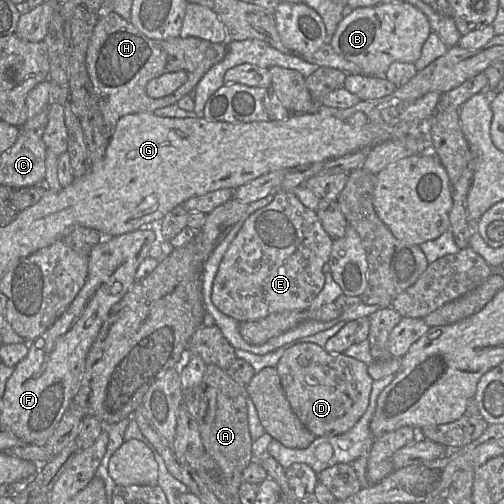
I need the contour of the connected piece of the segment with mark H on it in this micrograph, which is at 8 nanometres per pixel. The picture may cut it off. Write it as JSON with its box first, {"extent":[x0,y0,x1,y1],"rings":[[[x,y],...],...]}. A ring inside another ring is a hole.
{"extent":[86,10,227,128],"rings":[[[105,10],[99,18],[86,55],[87,70],[98,98],[105,123],[114,128],[123,116],[141,112],[153,113],[177,103],[195,90],[206,72],[221,62],[227,53],[227,43],[214,43],[197,37],[176,37],[156,40],[145,36],[130,20],[112,10]],[[185,71],[188,79],[174,93],[151,98],[146,93],[148,82],[165,73]]]}

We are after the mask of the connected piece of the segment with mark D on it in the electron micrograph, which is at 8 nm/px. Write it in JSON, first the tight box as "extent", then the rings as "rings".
{"extent":[276,343,374,437],"rings":[[[301,343],[284,352],[276,369],[293,413],[315,437],[347,432],[368,408],[374,380],[368,374],[368,365],[360,360],[330,354],[314,343]]]}

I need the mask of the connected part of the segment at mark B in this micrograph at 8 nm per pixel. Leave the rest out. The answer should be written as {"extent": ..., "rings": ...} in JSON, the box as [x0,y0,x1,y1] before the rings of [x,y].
{"extent":[330,3,431,77],"rings":[[[380,3],[355,8],[344,16],[330,45],[337,54],[355,63],[363,75],[385,77],[389,66],[394,62],[414,64],[431,31],[427,17],[410,3]]]}

